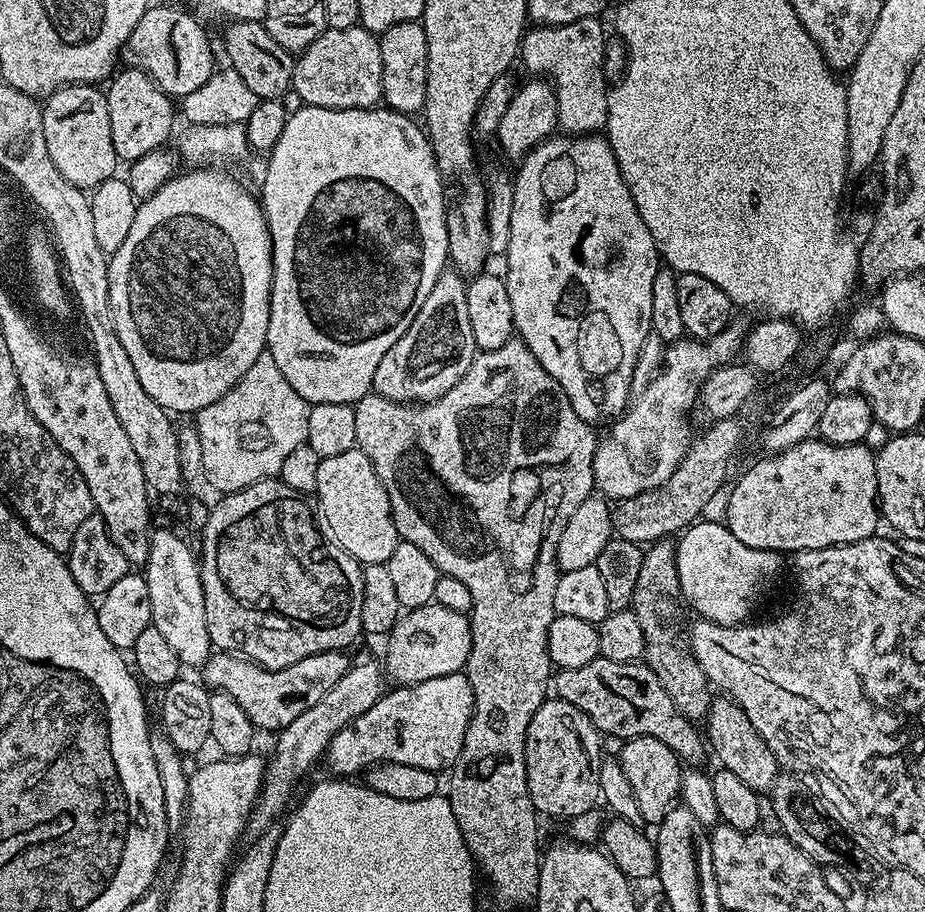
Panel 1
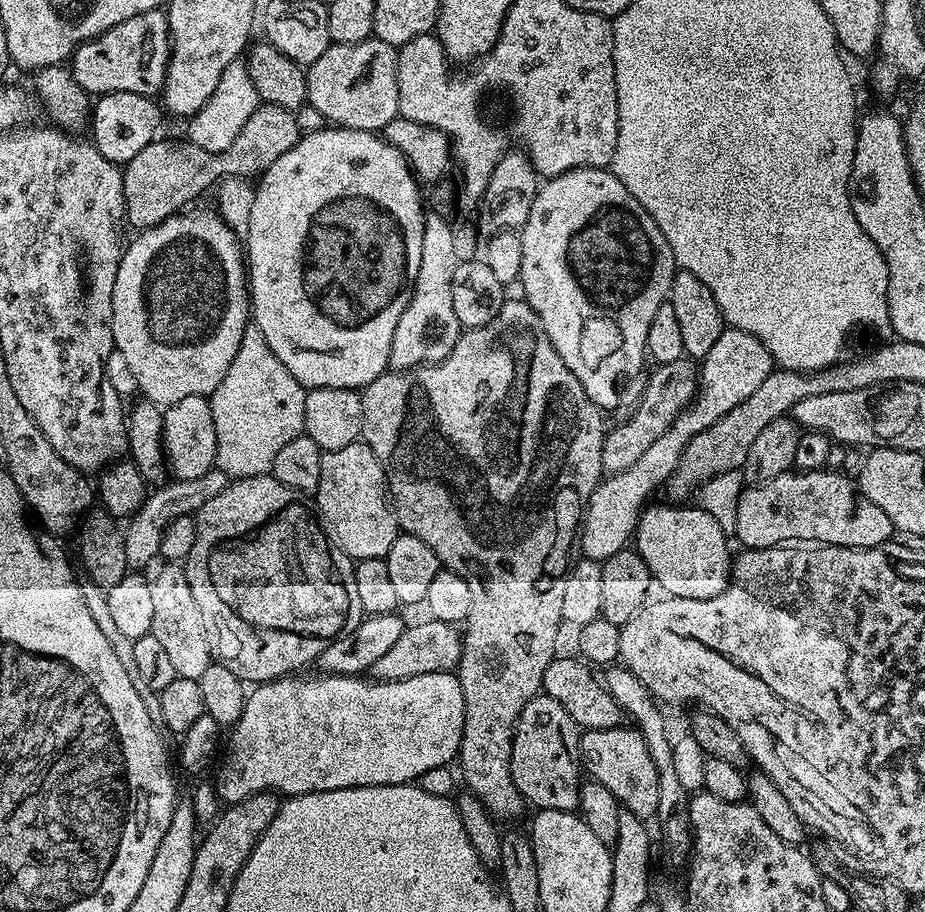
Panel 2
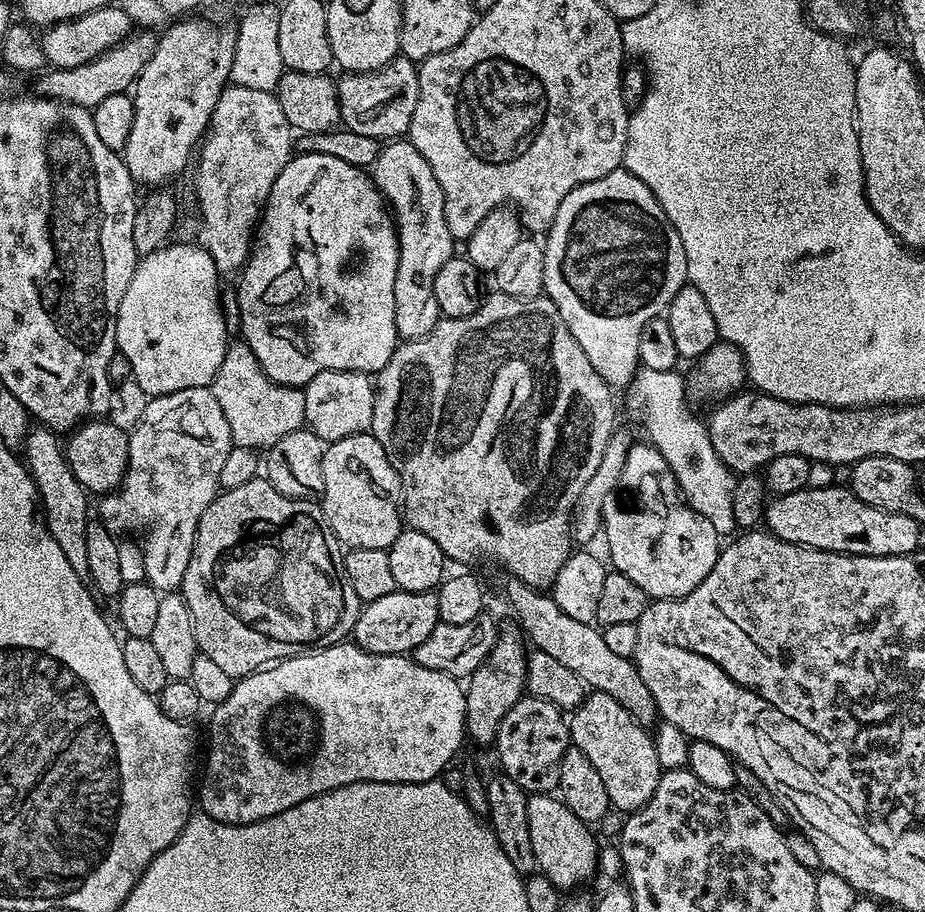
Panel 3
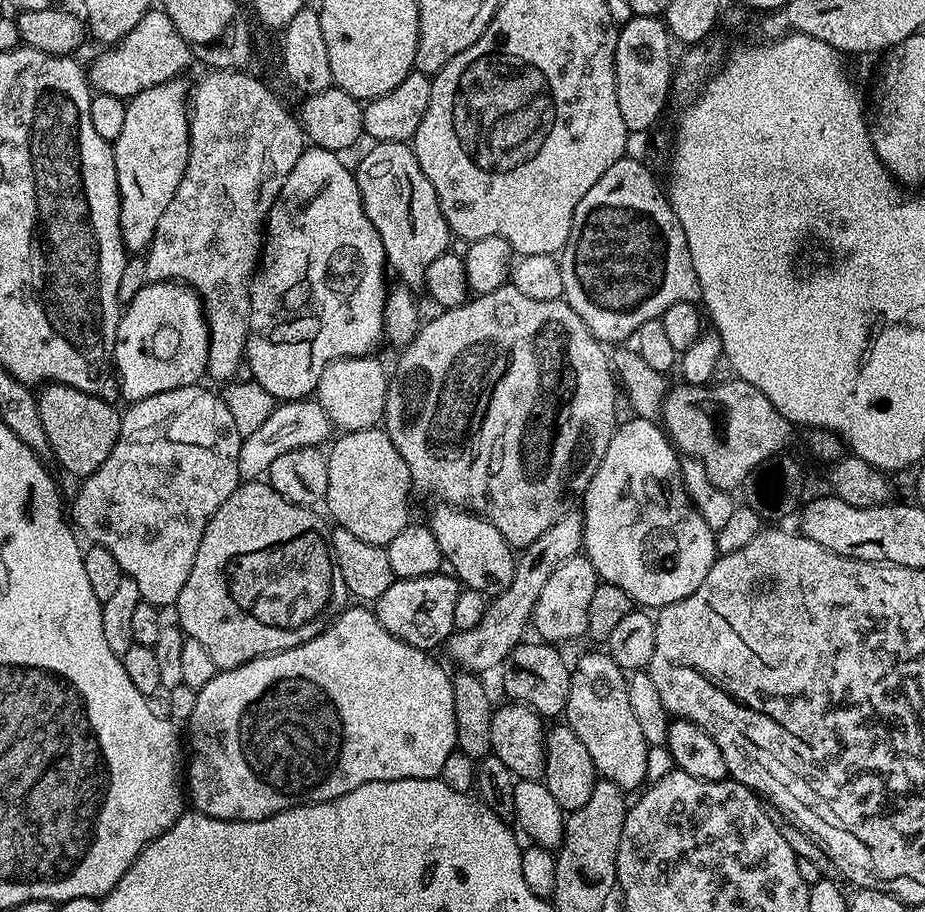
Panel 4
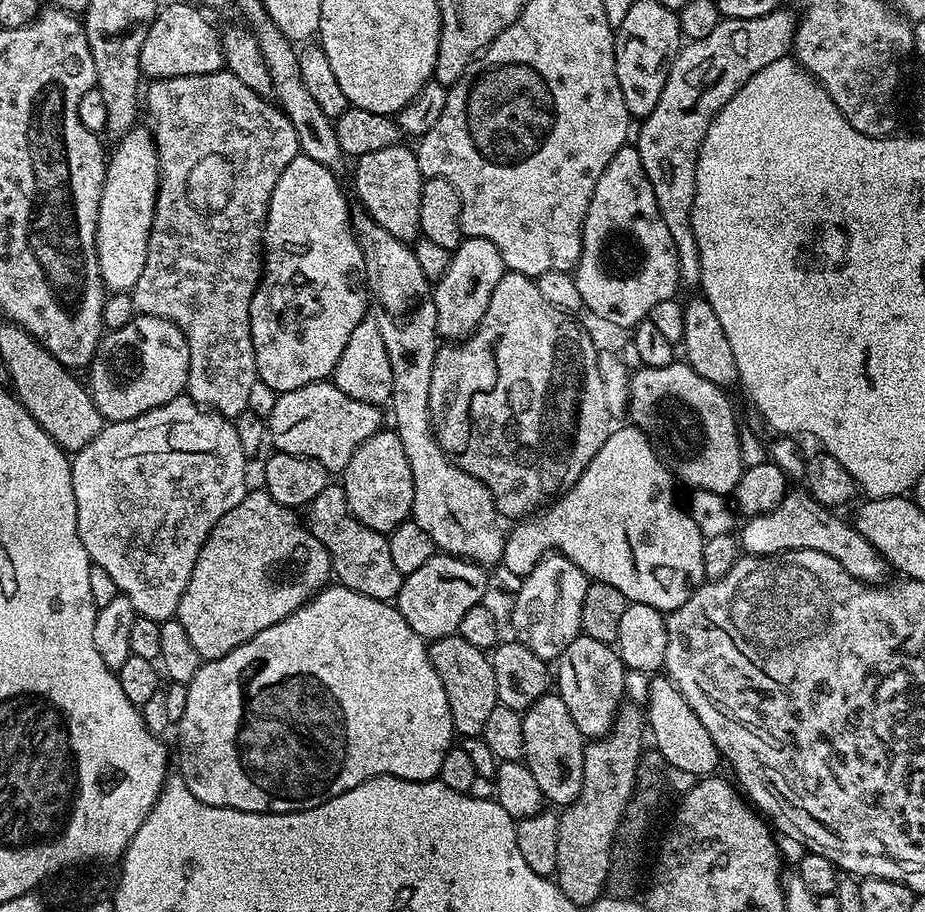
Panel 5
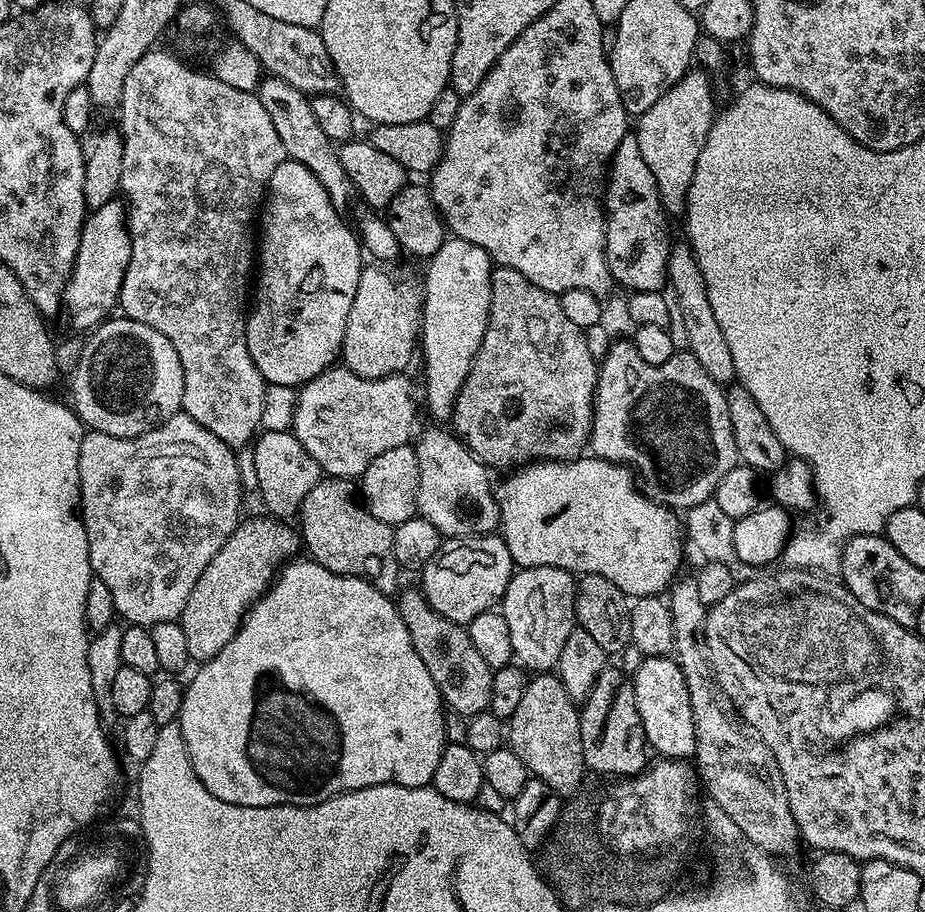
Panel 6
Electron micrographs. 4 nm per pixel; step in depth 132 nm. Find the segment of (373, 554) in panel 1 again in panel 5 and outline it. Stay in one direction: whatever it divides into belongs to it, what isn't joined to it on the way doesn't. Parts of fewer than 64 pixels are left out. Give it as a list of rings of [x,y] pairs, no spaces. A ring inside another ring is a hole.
[[[395,430],[376,432],[354,450],[354,458],[350,458],[342,473],[342,487],[354,518],[370,526],[370,530],[387,534],[411,517],[414,478],[410,474],[410,462],[406,462],[406,450],[402,450]]]

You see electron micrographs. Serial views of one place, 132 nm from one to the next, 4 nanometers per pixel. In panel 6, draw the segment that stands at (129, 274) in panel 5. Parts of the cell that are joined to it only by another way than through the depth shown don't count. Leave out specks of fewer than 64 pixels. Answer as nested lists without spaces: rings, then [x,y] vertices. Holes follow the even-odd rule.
[[[115,198],[106,202],[106,206],[91,209],[87,213],[83,228],[80,229],[76,265],[72,267],[68,284],[64,287],[62,301],[66,312],[68,308],[69,322],[78,331],[87,333],[113,315],[120,299],[122,278],[126,274],[129,262],[130,236],[126,208]]]

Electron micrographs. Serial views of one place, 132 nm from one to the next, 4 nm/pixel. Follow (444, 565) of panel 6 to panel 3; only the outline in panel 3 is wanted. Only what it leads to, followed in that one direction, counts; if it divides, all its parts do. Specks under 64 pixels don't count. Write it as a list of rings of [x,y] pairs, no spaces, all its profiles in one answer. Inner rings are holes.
[[[435,591],[402,592],[386,594],[386,598],[374,598],[361,607],[360,616],[352,628],[351,639],[362,650],[379,656],[402,656],[415,653],[434,626],[440,623],[438,598]]]

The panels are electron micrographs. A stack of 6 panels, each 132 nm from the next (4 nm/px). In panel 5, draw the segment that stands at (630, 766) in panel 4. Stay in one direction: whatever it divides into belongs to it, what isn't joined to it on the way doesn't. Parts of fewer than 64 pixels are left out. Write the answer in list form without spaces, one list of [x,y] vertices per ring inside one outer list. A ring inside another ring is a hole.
[[[579,635],[562,650],[562,654],[554,662],[554,688],[566,702],[566,710],[570,710],[570,718],[578,726],[578,730],[586,738],[607,736],[612,731],[612,723],[616,720],[616,711],[625,703],[624,663],[620,661],[620,653],[613,645],[598,642],[598,638]]]

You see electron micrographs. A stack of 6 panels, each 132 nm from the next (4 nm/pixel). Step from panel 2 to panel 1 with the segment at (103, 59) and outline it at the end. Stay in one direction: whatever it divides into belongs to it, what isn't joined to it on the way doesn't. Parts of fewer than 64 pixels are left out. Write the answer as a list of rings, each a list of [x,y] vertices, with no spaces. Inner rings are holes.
[[[160,4],[157,8],[156,5],[150,6],[146,14],[138,18],[138,26],[134,26],[134,34],[130,34],[126,45],[127,63],[146,73],[166,95],[173,98],[183,98],[193,93],[205,85],[218,68],[212,57],[208,32],[199,24],[201,21],[193,16],[168,4]]]

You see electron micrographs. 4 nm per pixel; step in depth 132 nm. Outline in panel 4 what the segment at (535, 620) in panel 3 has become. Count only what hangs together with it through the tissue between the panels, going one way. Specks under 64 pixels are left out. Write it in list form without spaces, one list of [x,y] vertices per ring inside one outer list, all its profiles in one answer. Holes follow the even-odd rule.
[[[443,502],[437,505],[432,512],[430,527],[434,538],[438,538],[438,550],[442,550],[447,567],[453,568],[449,569],[464,588],[488,594],[491,588],[499,589],[502,582],[516,577],[514,549],[506,542],[506,538],[502,538],[498,526],[465,509]]]

